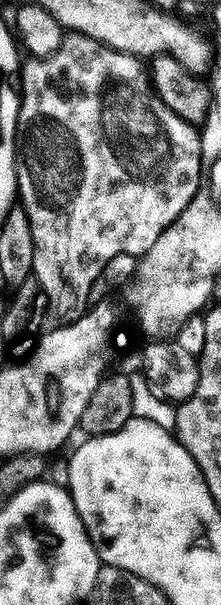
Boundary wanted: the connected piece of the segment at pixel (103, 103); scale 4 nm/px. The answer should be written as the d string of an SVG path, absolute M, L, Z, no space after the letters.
M83 34L65 35L54 54L25 59L18 73L18 91L20 113L16 119L16 191L19 207L23 208L26 218L30 218L30 234L34 234L32 276L35 283L40 285L43 299L52 303L53 310L73 321L89 311L88 299L94 296L96 279L100 277L100 271L104 269L106 262L110 262L110 258L118 254L130 254L137 258L143 256L196 197L202 179L200 132L178 118L178 114L174 114L174 110L170 110L170 106L162 102L153 87L149 69L141 57L119 52Z

